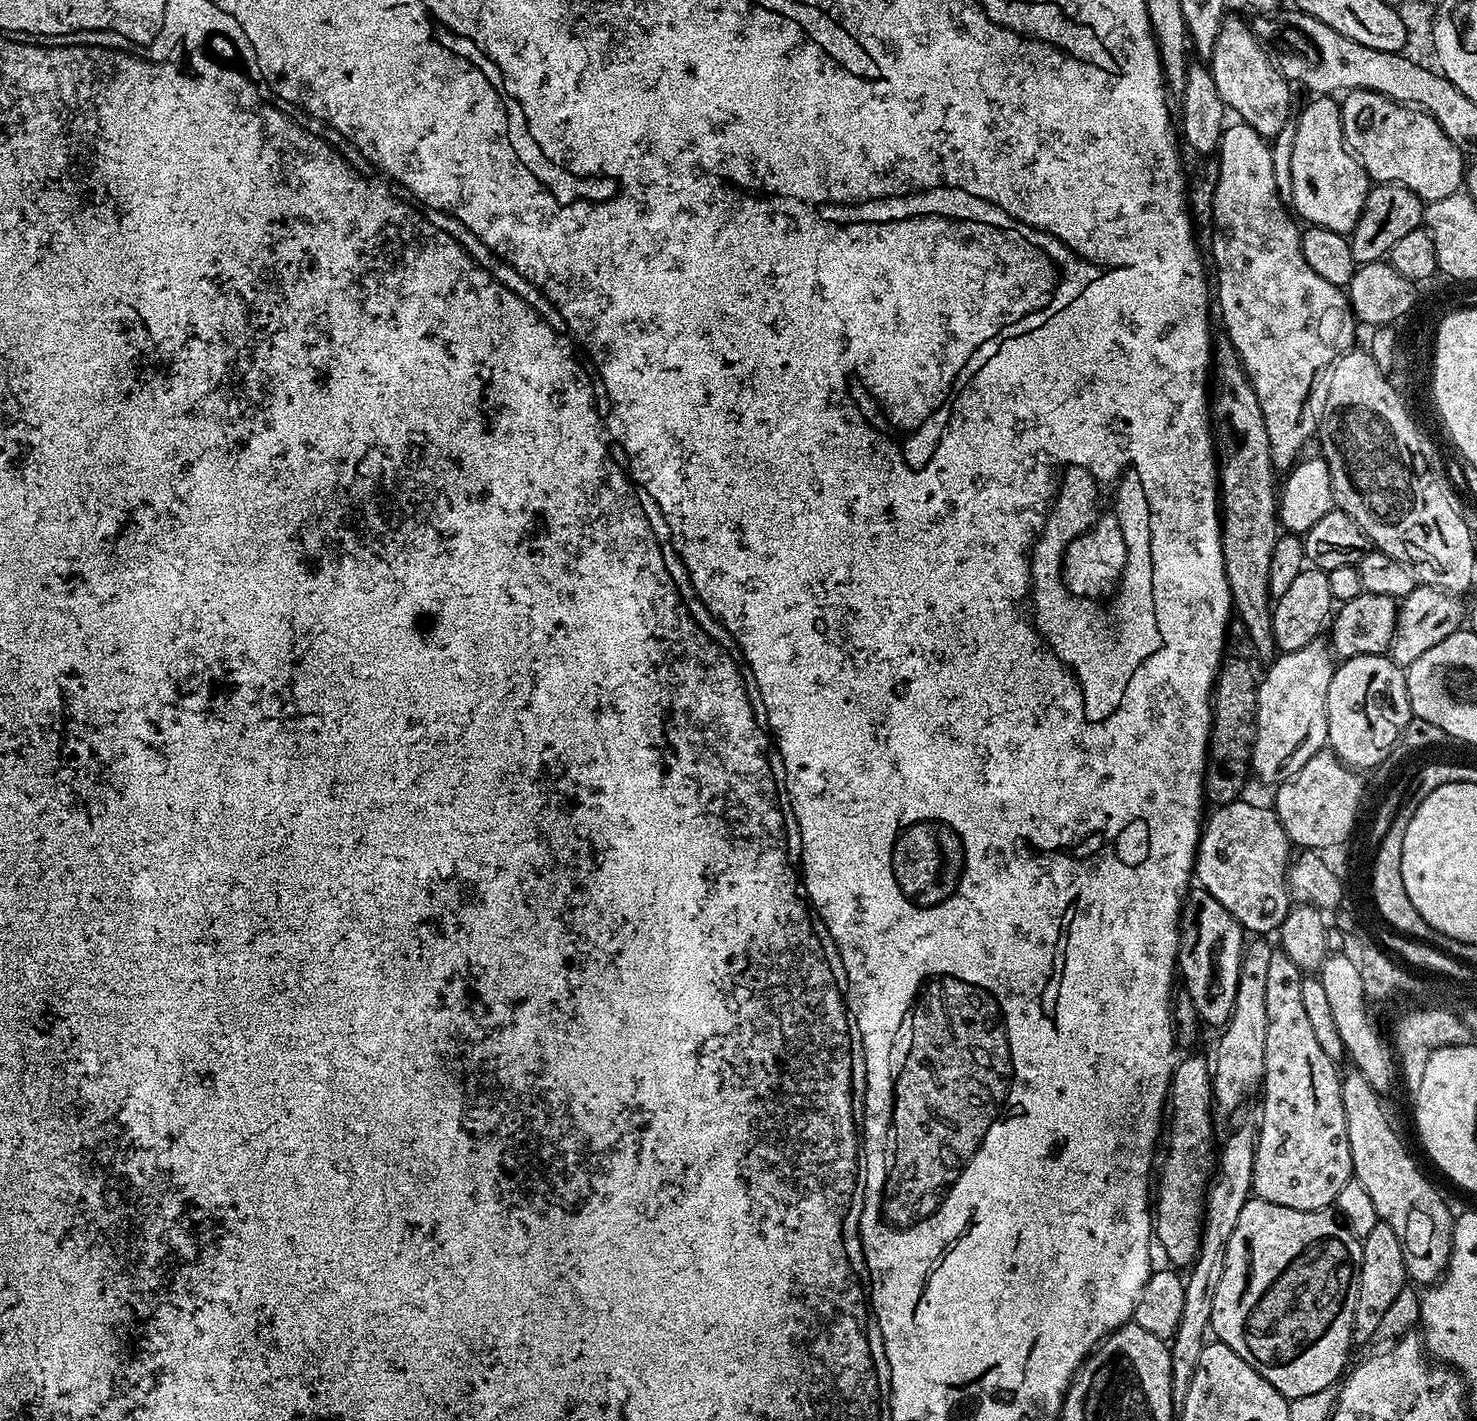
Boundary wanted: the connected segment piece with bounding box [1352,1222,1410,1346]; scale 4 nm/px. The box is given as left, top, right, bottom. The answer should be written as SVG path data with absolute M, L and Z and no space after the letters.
M1377 1222L1374 1230L1366 1234L1362 1241L1362 1262L1360 1263L1360 1293L1358 1294L1358 1306L1354 1314L1354 1326L1352 1327L1352 1343L1360 1346L1369 1339L1375 1337L1378 1326L1382 1326L1382 1317L1386 1310L1402 1294L1404 1288L1409 1287L1410 1281L1406 1270L1406 1258L1404 1257L1404 1244L1383 1222Z

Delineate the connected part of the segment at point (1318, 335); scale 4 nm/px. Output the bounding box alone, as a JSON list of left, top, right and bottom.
[1210,123,1358,470]

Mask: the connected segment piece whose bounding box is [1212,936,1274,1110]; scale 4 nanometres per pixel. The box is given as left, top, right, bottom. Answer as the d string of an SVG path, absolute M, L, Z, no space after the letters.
M1263 937L1247 941L1241 962L1239 982L1233 1012L1226 1022L1212 1060L1213 1101L1230 1110L1240 1105L1252 1089L1263 1083L1266 1050L1266 983L1267 963L1274 951Z

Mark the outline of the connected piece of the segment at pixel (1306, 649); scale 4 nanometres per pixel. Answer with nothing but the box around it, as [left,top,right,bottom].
[1250,638,1334,784]

